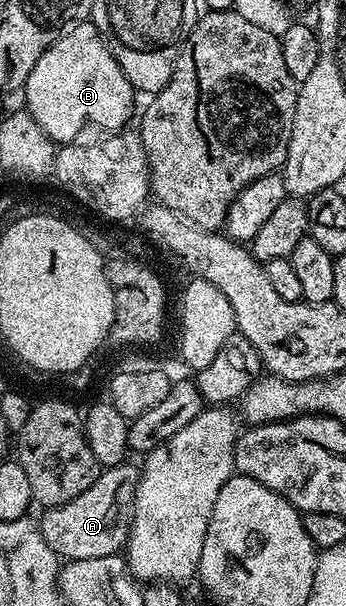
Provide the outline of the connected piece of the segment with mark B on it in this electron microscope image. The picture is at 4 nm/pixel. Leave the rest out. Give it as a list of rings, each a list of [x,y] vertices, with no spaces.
[[[90,20],[71,25],[36,60],[36,68],[28,72],[25,94],[24,109],[55,144],[73,143],[85,122],[95,122],[106,132],[121,131],[134,110],[136,97],[133,84]]]

